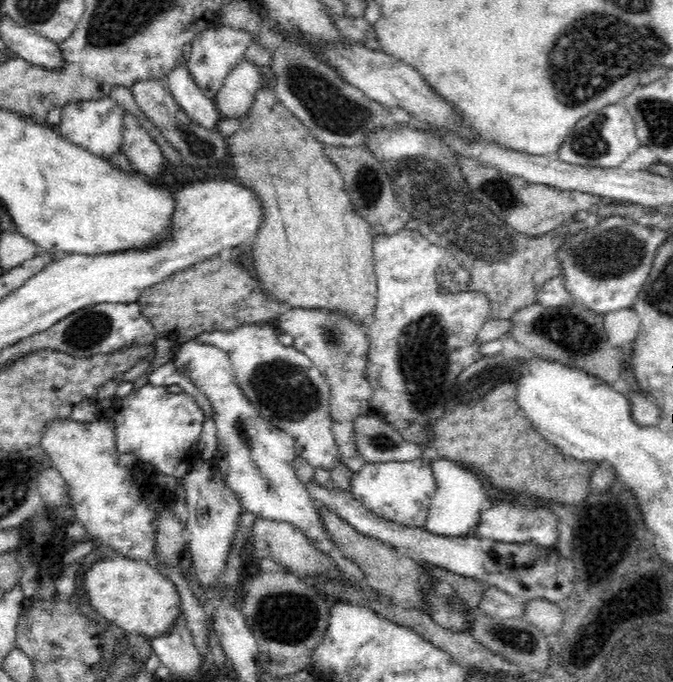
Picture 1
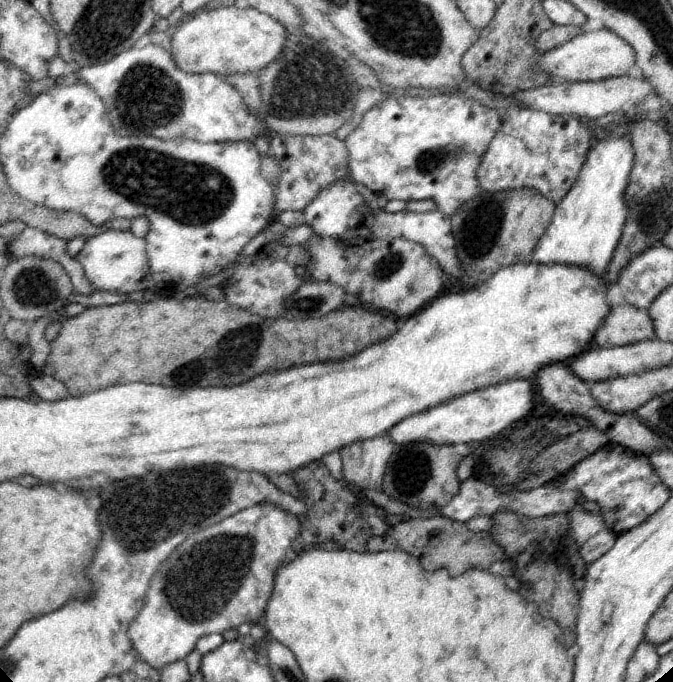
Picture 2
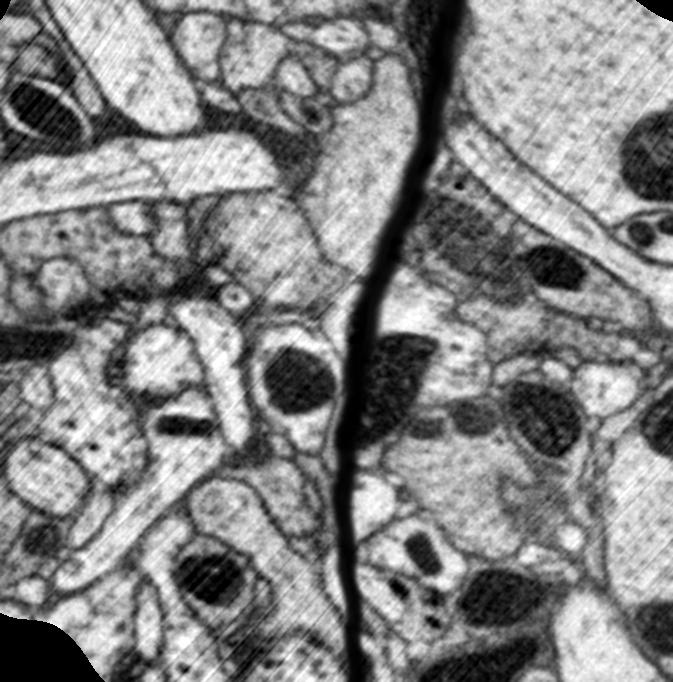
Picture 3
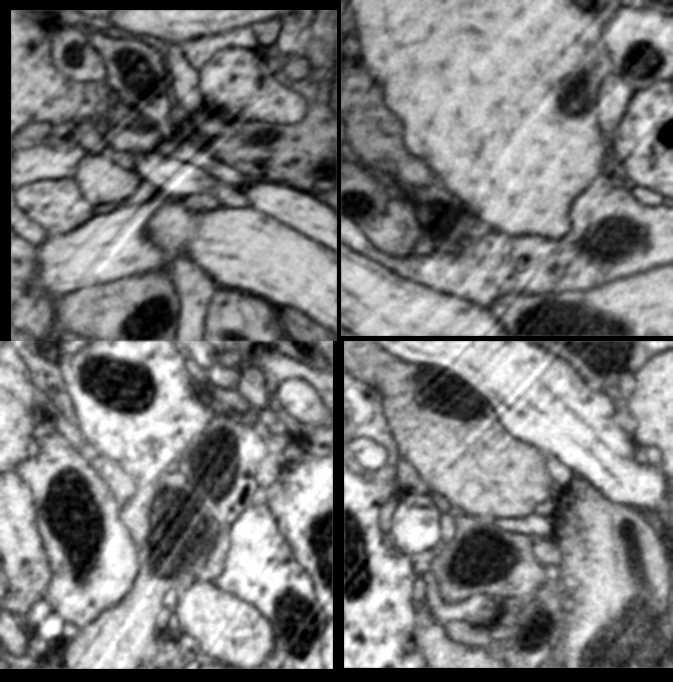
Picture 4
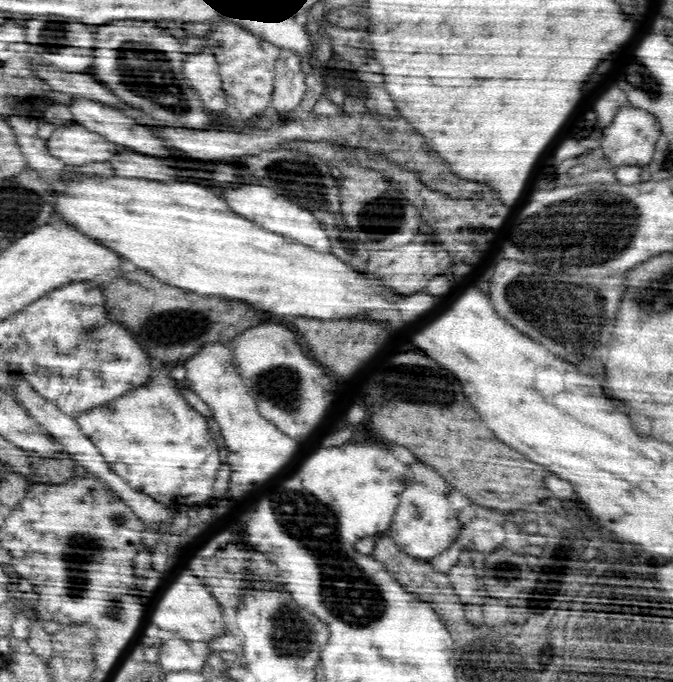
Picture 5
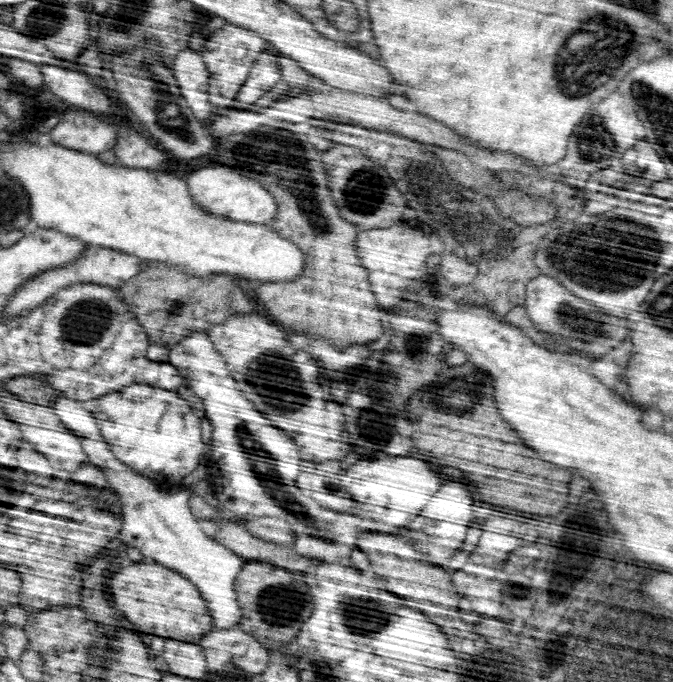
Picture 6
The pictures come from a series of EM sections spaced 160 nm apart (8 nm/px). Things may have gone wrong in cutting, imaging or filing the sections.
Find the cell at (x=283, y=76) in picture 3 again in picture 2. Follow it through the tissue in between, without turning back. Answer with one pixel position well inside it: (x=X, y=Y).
(x=669, y=466)

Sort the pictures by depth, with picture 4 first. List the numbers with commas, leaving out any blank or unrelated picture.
4, 2, 5, 6, 1, 3

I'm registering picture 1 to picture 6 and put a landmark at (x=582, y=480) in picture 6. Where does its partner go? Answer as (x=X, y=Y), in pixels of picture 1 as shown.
(x=592, y=481)

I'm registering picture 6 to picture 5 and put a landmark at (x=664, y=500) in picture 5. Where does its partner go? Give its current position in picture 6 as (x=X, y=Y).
(x=672, y=504)

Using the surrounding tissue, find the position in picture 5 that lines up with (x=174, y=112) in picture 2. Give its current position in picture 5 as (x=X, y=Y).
(x=284, y=603)

